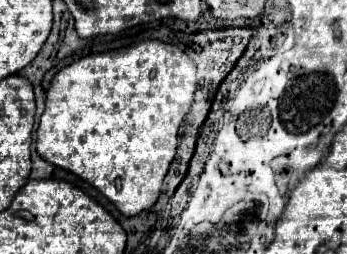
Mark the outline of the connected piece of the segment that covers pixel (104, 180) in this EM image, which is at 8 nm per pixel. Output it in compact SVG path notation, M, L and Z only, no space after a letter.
M145 40L145 42L139 42L135 46L129 46L129 48L121 48L117 52L105 52L105 54L91 54L91 56L85 56L65 68L61 68L55 78L51 80L51 86L47 90L47 106L45 106L45 112L41 114L41 120L39 120L39 128L37 128L37 152L43 160L47 160L49 164L53 166L59 166L67 172L73 172L77 174L79 178L83 178L85 182L89 182L91 186L95 186L111 204L117 206L117 210L123 214L123 216L137 216L139 212L143 210L149 210L159 194L161 194L161 182L169 170L169 164L175 156L175 148L177 148L177 130L189 110L189 106L193 104L193 94L195 94L195 88L197 88L197 80L195 80L195 62L183 52L179 50L177 46L173 44L165 44L165 42L159 42L159 40Z

